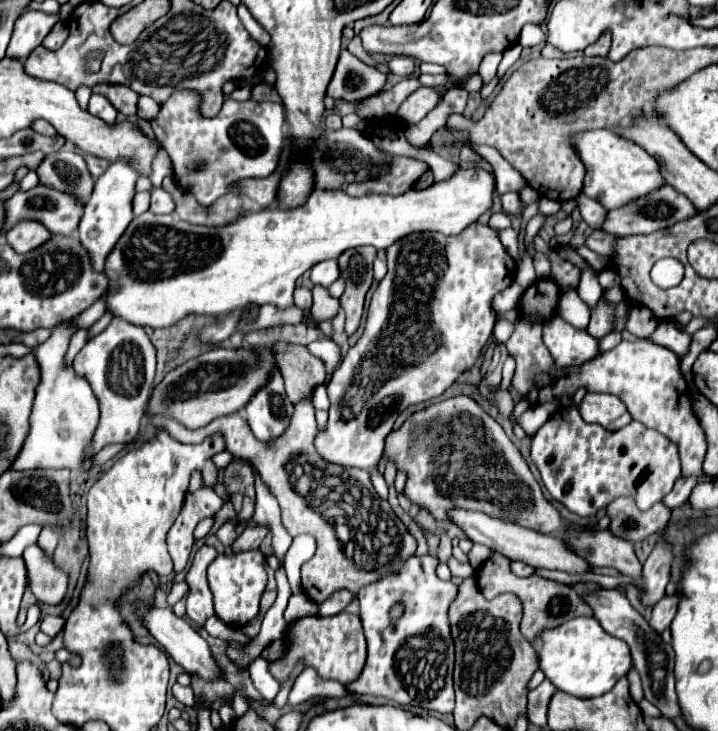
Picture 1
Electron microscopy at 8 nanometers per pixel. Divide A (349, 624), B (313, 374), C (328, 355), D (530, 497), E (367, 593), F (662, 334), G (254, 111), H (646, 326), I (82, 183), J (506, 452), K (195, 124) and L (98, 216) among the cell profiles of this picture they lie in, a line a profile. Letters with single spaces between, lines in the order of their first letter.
A
B
C
D J
E
F
G K
H
I
L

